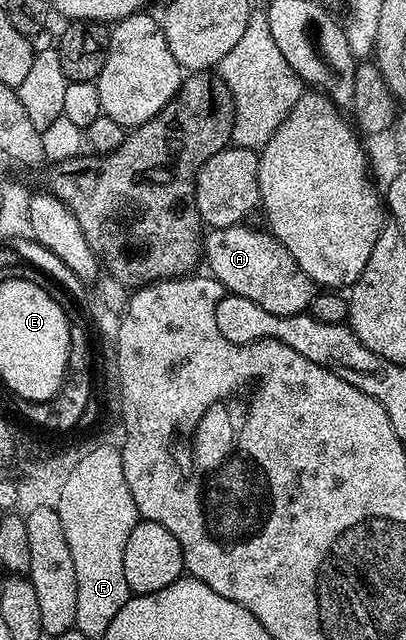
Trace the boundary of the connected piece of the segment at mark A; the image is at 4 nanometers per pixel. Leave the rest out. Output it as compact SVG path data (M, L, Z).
M248 225L218 227L202 239L202 255L211 278L224 286L225 292L250 297L266 313L302 315L318 294L317 284L290 257L290 253L267 230L251 231Z

